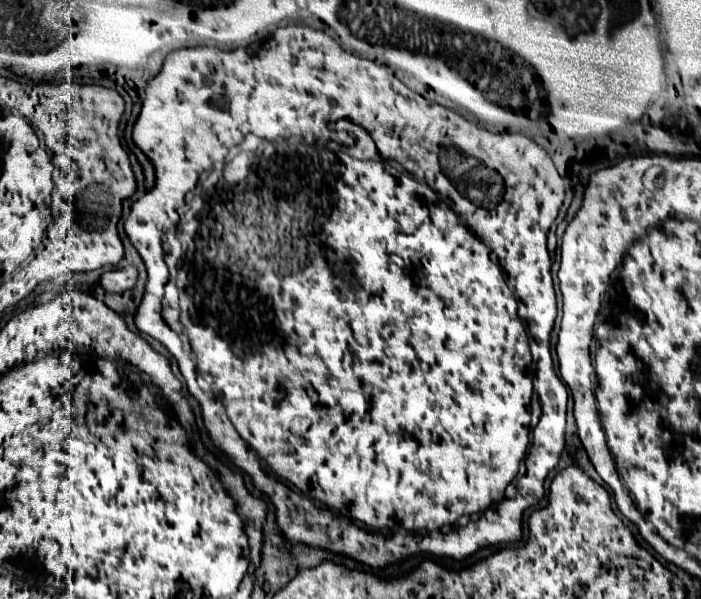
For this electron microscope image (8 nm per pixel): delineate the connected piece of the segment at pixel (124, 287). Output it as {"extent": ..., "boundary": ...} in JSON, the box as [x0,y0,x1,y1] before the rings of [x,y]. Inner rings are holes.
{"extent":[99,266,137,294],"boundary":[[[127,266],[127,268],[113,268],[107,270],[99,276],[99,286],[103,286],[105,290],[113,292],[113,294],[121,294],[127,292],[135,286],[137,282],[137,268],[135,266]]]}

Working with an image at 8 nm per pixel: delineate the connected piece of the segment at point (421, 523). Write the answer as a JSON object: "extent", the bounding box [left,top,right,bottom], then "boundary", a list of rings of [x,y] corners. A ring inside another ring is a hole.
{"extent":[123,26,567,568],"boundary":[[[287,26],[287,28],[277,28],[277,30],[275,30],[275,32],[273,32],[273,34],[271,34],[271,36],[269,36],[269,38],[267,38],[267,42],[265,42],[265,44],[263,44],[263,46],[261,46],[261,50],[259,50],[259,52],[257,52],[257,54],[249,54],[249,52],[247,52],[247,50],[245,50],[245,48],[235,48],[235,50],[229,50],[229,52],[223,52],[223,50],[219,50],[219,48],[213,48],[213,46],[197,46],[197,48],[185,48],[185,50],[175,50],[175,52],[171,52],[171,54],[169,54],[169,56],[167,56],[167,60],[165,60],[165,66],[163,66],[163,70],[161,70],[161,72],[159,72],[159,74],[157,74],[157,76],[155,76],[155,78],[153,78],[153,80],[149,80],[149,82],[147,82],[147,88],[145,88],[145,98],[143,98],[143,106],[141,106],[141,114],[139,114],[139,118],[137,118],[137,122],[135,122],[135,124],[133,124],[133,134],[131,134],[131,138],[133,138],[133,142],[135,142],[135,146],[137,146],[137,148],[139,148],[139,150],[141,150],[141,152],[143,152],[143,154],[145,154],[145,156],[147,156],[147,158],[149,158],[149,160],[151,160],[151,164],[153,164],[153,168],[155,168],[155,186],[153,186],[153,190],[149,190],[149,192],[145,192],[145,196],[141,196],[141,198],[139,198],[139,200],[135,200],[135,202],[133,202],[133,206],[131,206],[131,212],[129,212],[129,218],[127,218],[127,220],[125,220],[125,224],[123,224],[123,228],[125,228],[125,234],[127,234],[127,238],[129,238],[129,240],[131,240],[131,244],[133,244],[133,246],[135,246],[135,250],[137,250],[137,252],[139,252],[139,256],[141,256],[141,260],[143,260],[143,262],[145,262],[145,268],[147,268],[147,284],[145,284],[145,294],[143,294],[143,300],[141,300],[141,304],[139,304],[139,308],[137,308],[137,312],[135,312],[135,326],[137,326],[137,330],[139,330],[139,332],[143,332],[143,334],[149,334],[149,336],[151,336],[151,338],[155,338],[155,340],[159,340],[159,342],[161,342],[161,344],[163,344],[163,346],[165,346],[165,348],[167,348],[167,350],[169,350],[169,352],[171,352],[171,354],[173,354],[173,356],[175,356],[175,358],[177,358],[177,356],[179,356],[179,354],[183,354],[183,338],[182,338],[182,336],[185,336],[185,337],[186,337],[186,336],[187,336],[187,338],[189,338],[189,344],[191,344],[191,348],[193,348],[193,352],[195,352],[195,356],[197,356],[197,362],[181,362],[181,364],[180,364],[180,362],[179,362],[179,369],[180,369],[180,371],[181,371],[181,374],[182,374],[182,375],[183,375],[183,377],[184,377],[184,379],[187,379],[187,380],[189,380],[189,379],[193,379],[193,382],[191,382],[191,390],[189,390],[189,394],[191,394],[191,396],[193,396],[193,398],[195,398],[195,400],[197,400],[197,402],[199,402],[199,406],[201,406],[201,414],[203,414],[203,424],[205,424],[205,428],[207,428],[207,432],[209,432],[209,438],[211,438],[211,442],[213,442],[213,444],[215,444],[215,446],[217,446],[217,448],[219,448],[219,450],[221,450],[221,452],[223,452],[223,454],[225,454],[225,456],[227,456],[227,458],[229,458],[229,460],[231,460],[231,462],[233,462],[233,464],[235,464],[235,466],[239,466],[239,468],[241,468],[241,470],[245,470],[245,472],[247,472],[247,474],[249,474],[249,476],[251,476],[251,480],[253,480],[253,486],[255,486],[255,488],[257,488],[257,490],[259,490],[259,492],[263,492],[263,494],[267,494],[267,496],[269,496],[269,500],[271,500],[271,502],[273,502],[273,506],[275,506],[275,516],[277,516],[277,526],[279,526],[279,530],[281,530],[281,534],[283,534],[283,536],[285,536],[285,540],[289,540],[289,544],[307,544],[307,546],[311,546],[311,548],[323,548],[323,550],[329,550],[329,552],[333,552],[333,554],[341,554],[341,556],[347,556],[347,558],[351,558],[351,560],[355,560],[355,562],[361,562],[361,564],[365,564],[365,566],[371,566],[371,568],[385,568],[385,566],[391,566],[391,564],[399,564],[399,562],[405,562],[405,560],[409,560],[409,558],[411,558],[411,556],[413,556],[413,554],[421,554],[421,552],[429,552],[429,554],[435,554],[435,556],[439,556],[439,558],[451,558],[451,560],[465,560],[465,558],[469,558],[469,556],[471,556],[471,554],[475,554],[475,552],[477,552],[477,550],[483,550],[483,548],[487,548],[487,546],[495,546],[495,544],[501,544],[501,542],[519,542],[519,540],[521,540],[521,538],[523,538],[523,512],[525,512],[525,510],[527,510],[527,508],[529,508],[529,506],[535,506],[535,504],[537,504],[537,502],[539,502],[539,500],[541,500],[541,498],[543,498],[543,492],[545,492],[545,488],[543,488],[543,482],[545,482],[545,478],[547,478],[547,474],[549,474],[549,472],[551,472],[551,470],[553,470],[553,468],[555,468],[555,466],[557,466],[557,464],[559,464],[559,458],[561,458],[561,452],[563,452],[563,448],[565,448],[565,410],[567,410],[567,388],[565,388],[565,386],[563,386],[563,382],[561,382],[561,380],[559,380],[559,376],[557,376],[557,372],[555,372],[555,366],[553,366],[553,360],[551,360],[551,352],[549,352],[549,340],[551,340],[551,332],[553,332],[553,326],[555,326],[555,316],[557,316],[557,306],[555,306],[555,292],[553,292],[553,279],[552,279],[552,277],[551,277],[551,266],[552,266],[552,260],[551,260],[551,257],[550,257],[550,255],[549,255],[549,252],[548,252],[548,249],[547,249],[547,234],[548,234],[548,232],[549,232],[549,228],[551,228],[551,224],[553,224],[553,220],[555,220],[555,219],[556,219],[556,218],[557,218],[557,216],[558,216],[558,214],[559,214],[559,208],[561,208],[561,204],[563,204],[563,198],[565,198],[565,186],[563,186],[563,178],[561,178],[561,176],[559,176],[559,172],[557,172],[557,168],[555,168],[555,164],[553,164],[553,160],[551,160],[551,158],[549,158],[549,154],[547,154],[547,152],[545,152],[545,150],[543,150],[543,148],[541,148],[541,146],[539,146],[539,144],[537,144],[537,143],[536,143],[536,142],[534,142],[534,141],[533,141],[533,140],[531,140],[531,138],[527,138],[527,136],[523,136],[523,134],[491,134],[491,132],[487,132],[487,130],[483,130],[483,128],[479,128],[479,126],[475,126],[475,124],[471,124],[471,122],[467,122],[467,120],[465,120],[465,118],[463,118],[463,116],[459,116],[459,114],[457,114],[457,112],[453,112],[453,110],[449,110],[449,108],[443,108],[443,106],[439,106],[439,104],[435,104],[435,102],[431,102],[431,100],[427,100],[427,98],[423,98],[423,96],[421,96],[421,94],[417,94],[417,92],[413,92],[413,90],[409,90],[409,88],[407,88],[407,86],[405,86],[405,84],[403,84],[403,82],[401,82],[401,80],[397,80],[397,78],[395,78],[395,76],[393,76],[393,74],[391,74],[391,72],[387,72],[387,70],[385,70],[385,68],[381,68],[381,66],[377,66],[377,64],[373,64],[373,62],[369,62],[369,60],[365,60],[365,58],[359,58],[359,56],[355,56],[355,54],[349,54],[349,52],[345,52],[345,50],[343,50],[343,48],[341,48],[341,46],[339,46],[339,44],[337,44],[337,42],[335,42],[335,40],[333,40],[333,38],[329,38],[329,36],[327,36],[327,34],[325,34],[325,32],[319,32],[319,30],[313,30],[313,28],[307,28],[307,26]],[[339,118],[349,118],[349,120],[351,120],[351,122],[353,122],[353,124],[357,124],[357,126],[361,126],[361,128],[365,128],[365,130],[367,130],[367,132],[369,132],[369,136],[371,136],[371,138],[373,138],[373,140],[375,140],[375,144],[377,144],[377,150],[379,150],[379,152],[381,152],[381,154],[383,154],[383,156],[385,156],[385,158],[387,158],[387,156],[391,156],[391,158],[393,158],[393,160],[397,160],[397,162],[399,162],[399,164],[401,164],[401,166],[403,166],[403,168],[407,168],[407,170],[409,170],[409,172],[407,172],[407,170],[403,170],[403,168],[401,168],[401,170],[397,170],[397,168],[393,168],[393,166],[391,166],[391,164],[387,164],[387,162],[371,162],[371,160],[357,160],[357,158],[351,158],[351,156],[349,156],[349,154],[343,154],[343,152],[339,152],[339,150],[331,150],[331,148],[327,148],[327,146],[325,146],[325,144],[326,144],[326,143],[328,143],[328,142],[330,142],[330,141],[332,141],[332,140],[333,140],[333,134],[335,134],[335,132],[333,132],[333,130],[329,130],[329,128],[328,128],[328,124],[329,124],[329,123],[330,123],[330,122],[333,122],[333,120],[339,120]],[[443,146],[448,146],[448,147],[452,147],[452,148],[453,148],[453,150],[455,150],[455,156],[461,156],[461,162],[463,162],[463,170],[471,170],[471,174],[473,174],[473,184],[475,184],[475,186],[477,186],[477,188],[479,188],[479,190],[481,190],[481,192],[489,192],[489,196],[479,196],[479,198],[477,198],[477,196],[473,196],[473,198],[475,198],[475,202],[473,202],[473,204],[481,204],[481,208],[473,208],[473,204],[469,204],[469,200],[451,200],[451,204],[453,204],[453,208],[455,208],[455,210],[457,210],[457,212],[459,212],[459,216],[457,216],[457,214],[455,214],[455,212],[453,212],[453,208],[451,208],[451,204],[449,204],[449,202],[447,202],[447,200],[441,200],[441,198],[439,198],[439,194],[437,194],[437,192],[435,192],[435,190],[433,190],[433,188],[429,188],[429,186],[435,186],[435,188],[437,188],[437,160],[439,160],[439,158],[441,158],[441,147],[443,147]],[[416,169],[417,169],[417,178],[423,178],[423,180],[425,180],[425,182],[427,182],[427,184],[429,184],[429,186],[427,186],[427,184],[425,184],[425,182],[419,182],[419,180],[415,180],[415,178],[413,178],[413,175],[414,175],[414,170],[416,170]],[[199,174],[201,174],[201,175],[200,175],[200,183],[199,183],[199,184],[200,184],[200,188],[201,188],[201,192],[200,192],[200,194],[199,194],[199,198],[195,198],[195,202],[193,202],[193,204],[191,204],[191,210],[193,210],[193,214],[195,214],[195,222],[189,222],[189,224],[185,224],[185,226],[183,226],[183,228],[181,228],[181,232],[179,232],[179,238],[181,238],[181,243],[180,243],[180,242],[179,242],[179,241],[178,241],[178,239],[177,239],[177,238],[176,238],[176,237],[173,237],[173,235],[176,235],[176,234],[175,234],[175,233],[174,233],[174,232],[172,232],[172,231],[168,231],[168,232],[167,232],[167,230],[169,230],[169,228],[175,228],[175,210],[177,210],[177,208],[179,208],[179,206],[183,206],[183,202],[185,202],[185,194],[187,194],[187,192],[189,192],[189,188],[195,188],[195,184],[197,184],[197,180],[199,180]],[[501,178],[503,178],[503,180],[505,180],[505,200],[501,200],[501,206],[499,206],[499,208],[493,208],[493,212],[485,212],[485,208],[489,208],[489,204],[497,204],[497,200],[493,200],[493,196],[499,196],[499,184],[501,184]],[[241,214],[243,214],[243,216],[245,216],[245,214],[247,214],[247,218],[249,218],[249,220],[247,220],[247,218],[245,218],[245,222],[243,222],[243,220],[241,220],[241,224],[237,224],[237,222],[231,222],[231,220],[237,220],[237,216],[241,216]],[[469,228],[473,228],[473,232],[475,232],[475,234],[477,234],[477,236],[479,236],[479,238],[481,238],[481,240],[483,240],[483,242],[485,242],[485,244],[487,244],[487,246],[489,246],[489,248],[491,248],[491,250],[493,250],[493,252],[495,252],[495,254],[497,254],[497,258],[499,258],[499,264],[501,264],[501,266],[503,266],[503,270],[505,270],[505,272],[507,272],[507,276],[511,276],[511,278],[513,278],[513,280],[515,280],[515,292],[511,292],[511,290],[509,290],[509,286],[507,286],[507,282],[505,282],[505,278],[503,278],[503,270],[501,270],[501,266],[499,266],[499,264],[495,264],[495,262],[493,262],[493,260],[491,260],[491,258],[489,258],[489,248],[485,248],[485,244],[481,244],[481,240],[477,240],[477,236],[473,236],[473,232],[471,232],[471,230],[469,230]],[[163,242],[164,242],[164,243],[165,243],[165,244],[166,244],[166,245],[167,245],[167,246],[168,246],[168,251],[167,251],[167,252],[166,252],[166,254],[165,254],[165,260],[163,260]],[[273,330],[275,330],[275,334],[281,334],[281,340],[277,340],[277,344],[273,344],[273,342],[267,342],[267,340],[271,340],[271,338],[273,338],[273,336],[269,336],[269,332],[273,332]],[[533,360],[535,360],[535,366],[537,366],[537,370],[535,370],[535,388],[537,388],[537,392],[539,392],[539,400],[541,400],[541,408],[543,408],[543,416],[541,416],[541,420],[539,420],[539,424],[537,424],[537,426],[535,426],[535,428],[533,428],[533,444],[531,444],[531,448],[529,448],[529,456],[527,456],[527,460],[525,460],[525,466],[527,466],[527,468],[525,468],[525,474],[523,474],[523,478],[519,478],[519,492],[517,492],[517,496],[515,496],[515,498],[513,498],[513,500],[503,500],[503,494],[505,494],[505,488],[507,488],[507,486],[509,486],[509,484],[511,484],[511,482],[513,482],[513,480],[515,480],[515,478],[517,478],[517,474],[519,474],[519,464],[521,464],[521,460],[523,460],[523,458],[525,458],[525,452],[527,452],[527,444],[529,444],[529,426],[531,426],[531,414],[529,414],[529,406],[531,406],[531,396],[533,396],[533,372],[529,372],[529,368],[531,368],[531,364],[533,364]],[[297,364],[313,364],[313,368],[297,368]],[[261,460],[263,460],[263,462],[265,462],[265,464],[267,464],[267,468],[269,468],[269,470],[271,470],[271,474],[275,474],[275,476],[279,476],[279,478],[283,478],[283,480],[285,480],[285,482],[289,482],[289,484],[293,484],[293,486],[295,486],[295,488],[297,488],[297,490],[299,490],[299,492],[293,492],[293,488],[289,488],[289,486],[287,486],[287,484],[285,484],[285,482],[279,482],[279,480],[277,480],[277,478],[275,478],[275,476],[269,476],[269,472],[267,472],[267,468],[265,468],[265,464],[263,464],[263,462],[261,462]],[[499,500],[501,500],[501,504],[499,504],[499,508],[497,508],[497,510],[493,510],[493,508],[491,508],[491,504],[495,504],[495,502],[499,502]],[[479,512],[485,512],[485,514],[483,514],[483,516],[481,516],[481,520],[477,520],[477,522],[471,522],[471,524],[467,524],[467,526],[455,526],[455,530],[453,530],[453,532],[449,532],[449,534],[443,534],[443,532],[439,532],[439,530],[443,530],[443,528],[447,528],[447,526],[453,526],[453,524],[455,524],[455,522],[457,522],[457,520],[459,520],[459,518],[461,518],[461,516],[471,516],[471,514],[479,514]],[[347,518],[351,518],[351,520],[355,520],[355,522],[361,522],[361,524],[365,524],[365,526],[369,526],[369,530],[395,530],[395,528],[403,528],[403,530],[409,530],[409,532],[417,532],[417,534],[411,534],[411,536],[403,536],[403,534],[387,534],[387,536],[379,536],[379,534],[373,534],[373,532],[371,532],[371,534],[369,534],[369,530],[367,530],[367,528],[365,528],[365,526],[359,526],[359,524],[355,524],[355,522],[351,522],[351,520],[347,520]]]}

